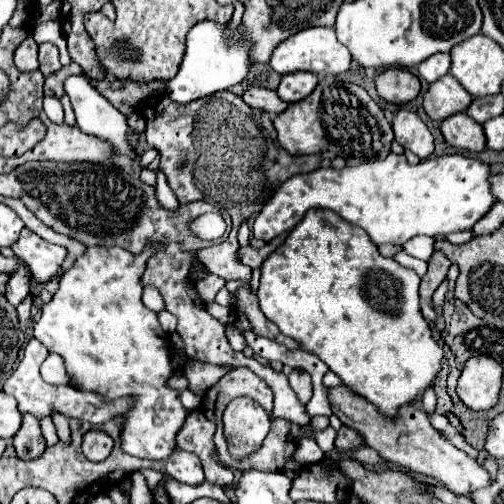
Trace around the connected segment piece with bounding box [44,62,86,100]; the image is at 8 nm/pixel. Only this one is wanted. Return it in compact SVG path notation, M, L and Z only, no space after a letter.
M72 62L68 68L60 68L58 72L54 72L54 74L50 74L48 78L46 78L46 84L44 84L44 94L46 96L54 96L54 98L62 98L66 92L64 92L64 80L66 80L66 76L70 76L70 74L78 74L78 76L86 76L86 72L82 70L82 68L78 68L78 64L76 62Z

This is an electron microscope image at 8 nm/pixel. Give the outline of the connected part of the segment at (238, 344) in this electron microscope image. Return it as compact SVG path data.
M227 326L225 332L232 349L234 351L243 351L247 344L238 329L232 326Z

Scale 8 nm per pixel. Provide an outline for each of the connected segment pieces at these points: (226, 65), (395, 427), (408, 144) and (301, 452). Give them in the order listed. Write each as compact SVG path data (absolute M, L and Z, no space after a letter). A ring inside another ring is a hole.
M210 20L198 22L186 36L186 54L180 64L178 74L166 82L164 94L174 102L174 104L190 104L198 98L210 96L218 90L228 90L230 86L246 80L248 70L250 70L250 60L248 60L248 48L238 44L242 36L242 26L238 28L238 34L230 42L230 46L224 44L224 32L226 26L218 26Z
M346 386L330 388L330 402L334 414L342 420L342 424L358 430L364 436L366 444L378 450L382 458L412 472L434 478L458 496L472 498L472 492L492 484L488 470L480 466L474 458L470 458L466 452L444 440L438 430L432 428L426 412L416 410L412 404L404 404L404 408L400 408L400 414L396 414L396 420L388 420L388 416L380 416L380 412L376 412L374 404L368 404L364 398L352 394Z
M400 108L394 114L392 128L394 128L396 142L402 144L406 150L414 152L418 158L424 160L434 152L432 134L430 134L430 130L426 128L426 124L420 120L420 116L416 112Z
M308 438L308 440L311 441L299 441L298 449L293 454L295 460L301 464L300 466L307 466L324 459L324 453L316 442L312 438Z

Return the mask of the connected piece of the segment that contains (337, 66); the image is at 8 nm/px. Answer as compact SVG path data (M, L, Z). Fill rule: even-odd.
M306 28L276 46L276 50L272 52L272 58L270 58L270 66L278 74L290 74L290 72L298 72L298 70L306 70L306 72L314 72L314 74L342 74L348 70L350 60L352 60L352 56L350 56L348 48L336 40L334 28Z

